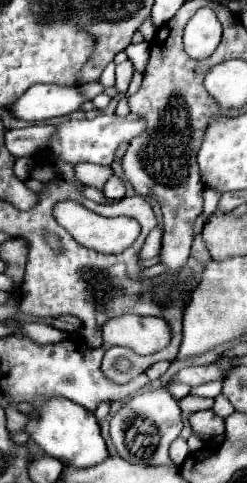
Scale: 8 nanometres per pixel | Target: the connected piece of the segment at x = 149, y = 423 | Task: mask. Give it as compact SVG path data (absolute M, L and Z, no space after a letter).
M166 386L130 398L110 420L110 436L118 454L134 464L172 464L168 448L178 438L180 430L180 408Z

